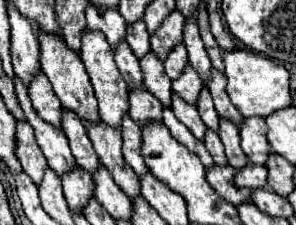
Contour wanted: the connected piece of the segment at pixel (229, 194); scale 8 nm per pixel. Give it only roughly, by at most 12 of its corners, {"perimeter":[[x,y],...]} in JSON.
{"perimeter":[[213,165],[205,179],[233,205],[251,199],[251,191],[233,183],[231,165]]}

